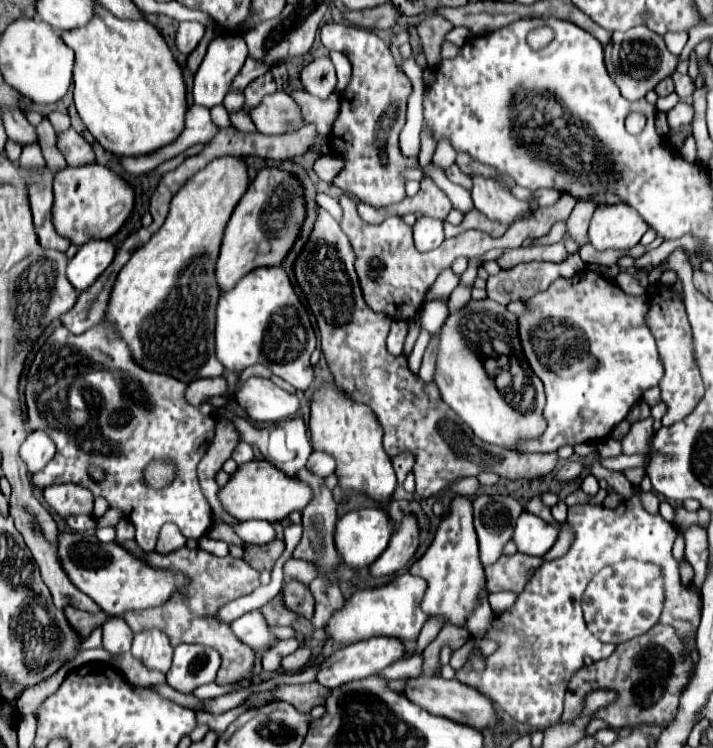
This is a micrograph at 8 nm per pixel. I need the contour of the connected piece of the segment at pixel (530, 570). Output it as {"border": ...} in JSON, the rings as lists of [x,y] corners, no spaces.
{"border":[[[523,553],[501,555],[495,563],[485,567],[489,591],[513,591],[521,593],[525,583],[543,563],[543,557],[531,557]]]}

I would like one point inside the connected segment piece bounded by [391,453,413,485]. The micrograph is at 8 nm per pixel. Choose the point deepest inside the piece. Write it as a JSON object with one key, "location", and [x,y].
{"location":[403,464]}

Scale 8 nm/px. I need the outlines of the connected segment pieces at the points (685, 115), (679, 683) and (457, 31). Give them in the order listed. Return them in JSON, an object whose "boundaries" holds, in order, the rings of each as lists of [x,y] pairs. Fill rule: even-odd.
{"boundaries":[[[[679,101],[679,103],[667,113],[667,119],[669,119],[671,131],[679,131],[681,127],[685,127],[685,125],[689,125],[689,123],[693,121],[693,107]]],[[[657,625],[647,635],[617,645],[617,651],[609,659],[595,661],[581,667],[575,673],[575,717],[581,709],[581,699],[587,691],[597,687],[609,687],[619,693],[619,699],[597,713],[597,719],[605,719],[613,729],[637,727],[637,725],[669,725],[679,707],[679,697],[693,675],[693,659],[683,651],[683,643],[673,627]]],[[[453,27],[445,39],[449,39],[451,43],[455,43],[457,47],[463,47],[471,37],[471,31],[467,27]]]]}

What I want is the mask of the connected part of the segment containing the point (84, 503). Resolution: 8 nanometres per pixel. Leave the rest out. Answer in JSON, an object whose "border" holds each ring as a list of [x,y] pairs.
{"border":[[[55,485],[43,491],[47,505],[63,519],[71,515],[93,515],[95,497],[89,489],[79,485]]]}

